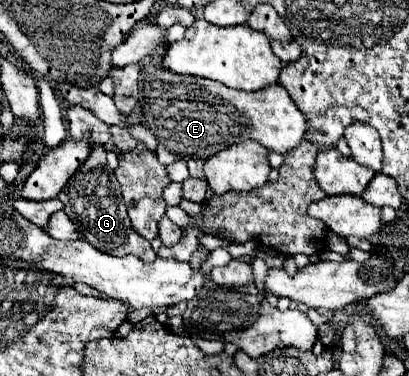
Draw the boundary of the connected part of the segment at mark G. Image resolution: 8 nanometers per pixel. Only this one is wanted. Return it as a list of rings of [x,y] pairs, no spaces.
[[[93,145],[93,151],[89,155],[89,159],[79,167],[79,171],[71,177],[67,187],[81,187],[83,183],[89,181],[93,183],[91,187],[97,189],[97,199],[95,205],[65,205],[63,211],[67,213],[67,217],[71,217],[71,221],[75,221],[75,225],[79,225],[79,231],[83,233],[83,239],[91,245],[95,245],[95,249],[103,251],[103,253],[111,253],[111,255],[127,255],[133,253],[143,261],[155,261],[157,255],[153,251],[153,247],[149,245],[147,239],[139,237],[135,233],[135,229],[131,229],[131,219],[127,217],[127,209],[123,205],[121,199],[121,189],[119,189],[119,181],[113,173],[113,169],[109,169],[107,159],[105,159],[105,149],[101,145]]]

